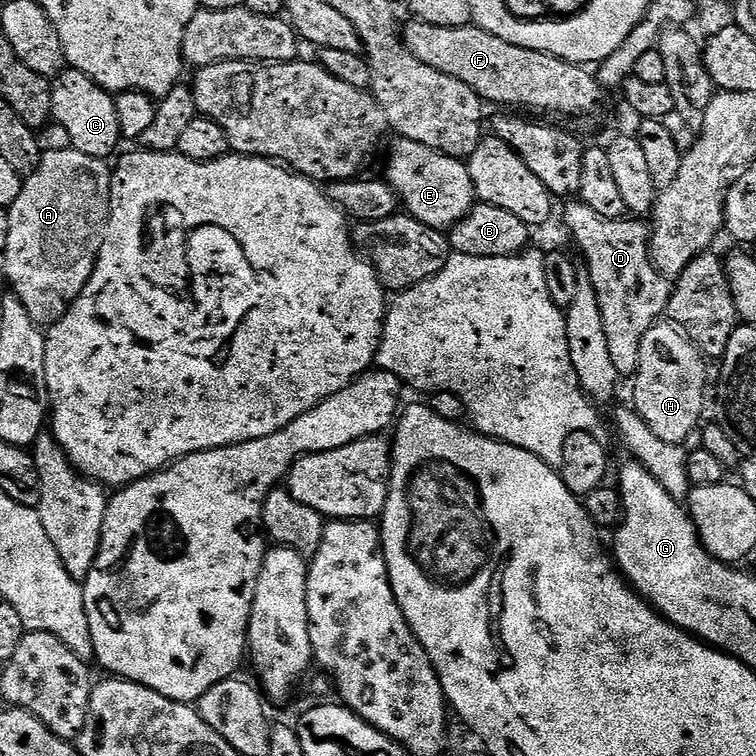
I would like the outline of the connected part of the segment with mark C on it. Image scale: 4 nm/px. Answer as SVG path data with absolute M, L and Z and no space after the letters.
M68 68L51 81L52 85L52 120L60 123L60 128L69 136L71 147L77 152L93 156L99 160L108 158L116 148L116 143L121 143L122 137L118 126L118 110L116 109L116 96L107 92L98 82L94 82L86 74L76 68Z

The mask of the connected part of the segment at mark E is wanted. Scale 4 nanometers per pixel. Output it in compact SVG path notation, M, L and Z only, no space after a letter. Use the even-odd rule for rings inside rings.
M393 139L392 149L388 152L388 173L386 179L397 196L402 201L402 208L407 215L413 216L418 222L422 222L431 228L450 230L471 210L477 203L474 182L470 182L470 170L467 163L455 160L438 150L430 150L430 146L422 146L418 142L409 140Z

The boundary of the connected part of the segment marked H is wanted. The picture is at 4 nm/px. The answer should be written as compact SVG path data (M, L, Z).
M657 322L646 338L642 338L631 403L634 411L644 419L646 426L650 426L650 430L654 430L654 434L658 434L658 438L662 438L662 442L684 444L687 436L701 427L704 387L708 384L704 364L705 357L692 345L690 338L671 322Z

